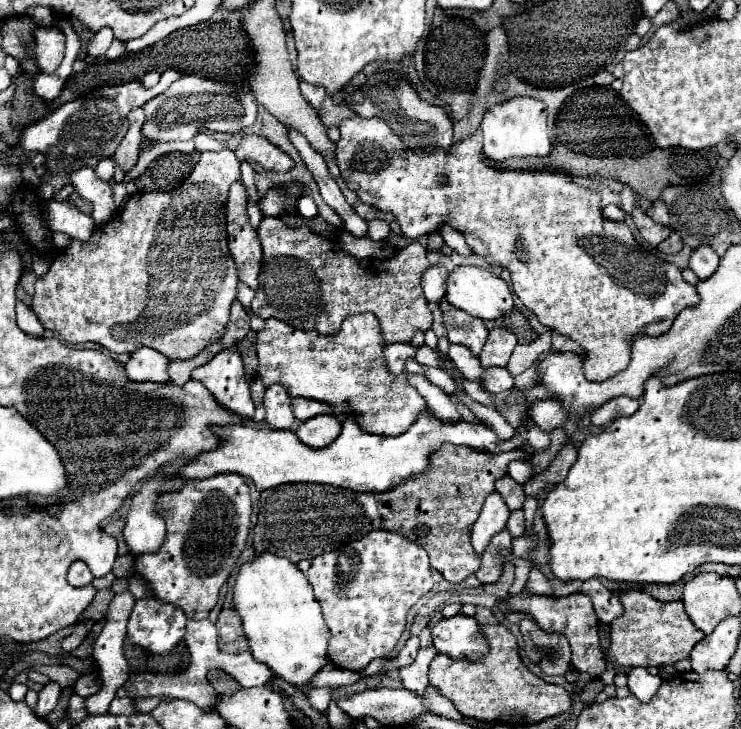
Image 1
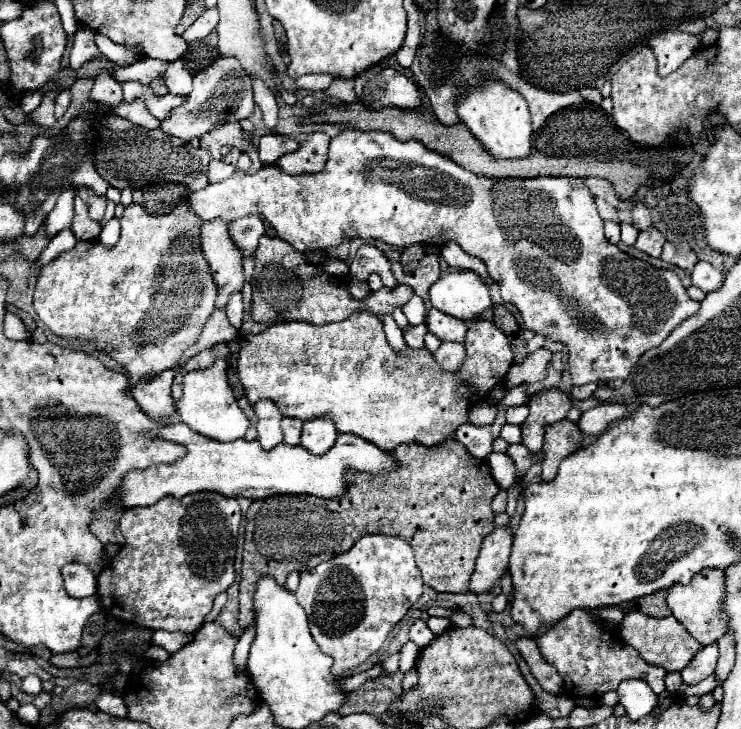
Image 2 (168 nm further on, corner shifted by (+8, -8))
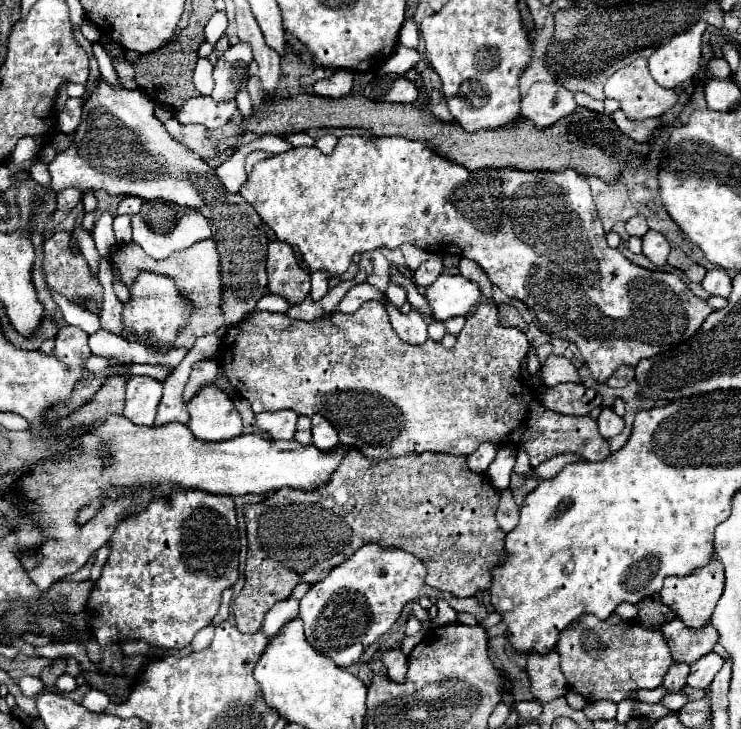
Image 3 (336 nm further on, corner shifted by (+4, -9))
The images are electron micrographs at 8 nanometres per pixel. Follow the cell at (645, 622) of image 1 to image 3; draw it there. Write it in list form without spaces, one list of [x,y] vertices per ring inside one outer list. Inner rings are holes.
[[[672,619],[664,623],[660,627],[660,633],[664,635],[670,647],[672,659],[680,663],[688,663],[688,665],[696,663],[700,657],[710,653],[718,639],[718,633],[712,625],[706,625],[694,631],[694,629],[688,629],[680,619]]]

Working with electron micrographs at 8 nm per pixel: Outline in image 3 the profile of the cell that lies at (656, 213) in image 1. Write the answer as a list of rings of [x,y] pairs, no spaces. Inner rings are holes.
[[[634,215],[632,219],[626,221],[626,231],[628,231],[630,235],[642,237],[642,235],[648,231],[648,221],[644,221],[644,217],[640,217],[640,215]]]

